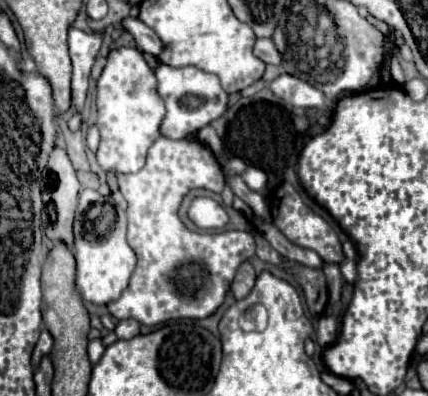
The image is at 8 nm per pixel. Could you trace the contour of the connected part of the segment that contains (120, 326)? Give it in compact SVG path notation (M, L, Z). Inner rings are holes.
M123 319L115 327L115 335L119 339L131 339L131 337L139 335L139 323L135 319Z

